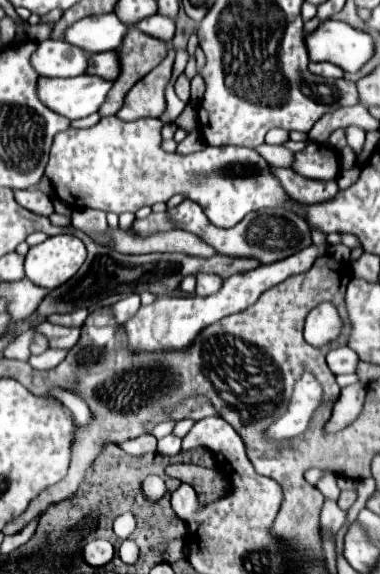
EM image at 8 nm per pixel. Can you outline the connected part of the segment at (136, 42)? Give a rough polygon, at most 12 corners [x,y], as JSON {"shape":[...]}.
{"shape":[[131,27],[121,71],[97,111],[121,109],[127,91],[161,63],[167,43]]}

